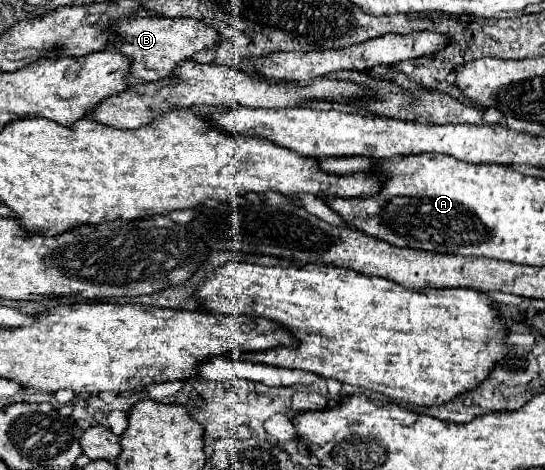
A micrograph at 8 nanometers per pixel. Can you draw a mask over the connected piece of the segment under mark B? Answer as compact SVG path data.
M138 17L138 19L122 19L120 25L120 43L116 43L116 47L120 45L120 53L132 57L132 69L130 75L134 81L158 81L164 77L170 77L174 73L174 69L182 63L192 59L196 53L204 51L204 49L214 49L218 45L218 31L212 29L210 25L198 21L198 19L168 19L168 17Z

